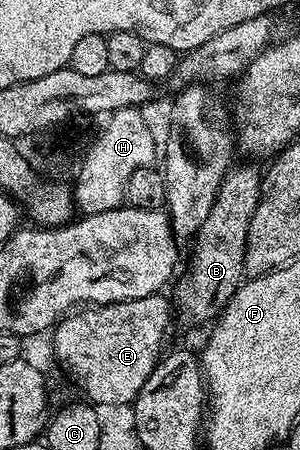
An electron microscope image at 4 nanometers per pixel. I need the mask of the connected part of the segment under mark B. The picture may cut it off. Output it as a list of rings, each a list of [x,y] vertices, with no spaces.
[[[254,163],[242,164],[246,165],[235,164],[220,183],[212,211],[208,211],[208,219],[204,219],[193,238],[194,254],[190,257],[190,270],[182,278],[177,278],[178,286],[177,281],[173,286],[172,301],[177,316],[182,316],[190,325],[198,325],[201,321],[213,322],[244,280],[248,227],[260,199],[263,170],[257,169]]]

